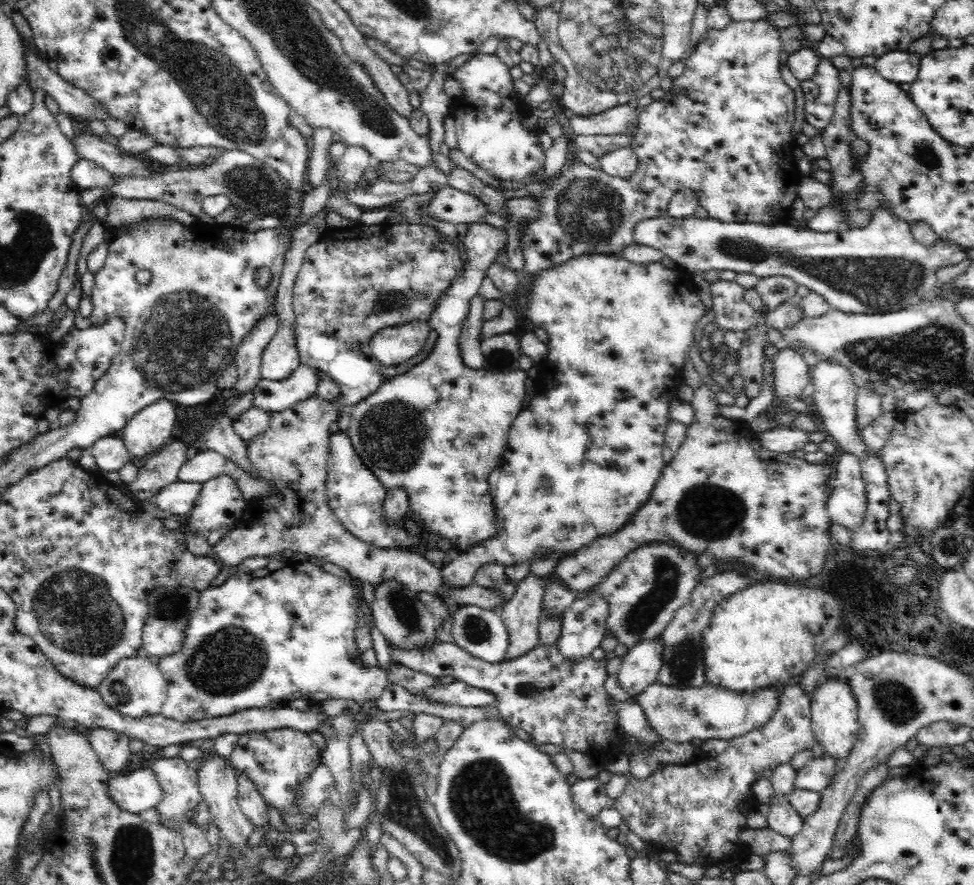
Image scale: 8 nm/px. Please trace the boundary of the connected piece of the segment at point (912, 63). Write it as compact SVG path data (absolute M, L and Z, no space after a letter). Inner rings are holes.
M894 50L876 60L876 70L888 81L911 84L918 78L921 56L910 51Z

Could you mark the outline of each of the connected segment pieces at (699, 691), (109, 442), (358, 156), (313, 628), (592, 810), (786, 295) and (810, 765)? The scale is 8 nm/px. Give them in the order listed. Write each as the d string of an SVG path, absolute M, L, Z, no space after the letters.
M660 681L650 684L637 696L649 727L662 740L684 744L693 740L728 740L762 726L773 715L781 688L762 688L740 693L714 684L702 687L676 688Z
M116 436L98 438L94 445L89 447L89 451L96 459L98 471L101 472L118 472L132 462L122 439Z
M348 145L339 158L338 175L340 178L338 181L341 182L341 186L347 189L346 184L357 183L372 163L372 156L366 147Z
M308 561L290 562L285 567L270 571L264 577L254 577L252 574L232 572L222 585L205 588L200 594L198 610L190 616L188 629L186 630L186 641L182 650L170 656L163 656L157 667L166 681L166 698L160 707L159 713L168 720L174 722L200 722L201 720L212 720L232 716L237 712L250 709L268 708L272 702L282 702L282 706L287 706L293 700L305 700L308 704L320 704L323 701L350 700L356 704L373 702L377 704L378 698L384 694L388 686L386 674L380 666L372 669L364 669L360 660L362 652L356 649L354 643L354 632L358 626L358 598L357 593L350 582L342 577L329 573L322 567Z
M598 778L578 779L571 786L570 792L577 808L590 817L598 815L603 808L610 806L606 785Z
M774 275L760 277L753 286L756 292L762 296L766 302L766 310L760 313L771 317L774 308L781 302L788 301L796 293L796 288L799 287L798 282L788 276Z
M828 753L812 757L804 768L797 772L795 788L822 792L832 780L840 764L840 760Z

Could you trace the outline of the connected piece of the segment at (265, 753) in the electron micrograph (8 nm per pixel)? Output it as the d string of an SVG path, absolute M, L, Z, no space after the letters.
M282 728L278 730L264 730L261 732L248 732L248 734L241 734L238 738L238 744L235 746L234 752L232 752L229 758L232 768L237 772L237 774L243 774L245 778L249 778L249 781L252 783L252 786L255 787L256 792L260 795L260 798L263 798L263 801L266 803L268 808L275 808L278 811L278 814L282 817L284 814L287 816L296 816L300 809L298 809L298 790L302 788L302 784L308 780L312 771L321 763L321 749L318 748L316 743L312 741L309 733L302 732L294 729Z

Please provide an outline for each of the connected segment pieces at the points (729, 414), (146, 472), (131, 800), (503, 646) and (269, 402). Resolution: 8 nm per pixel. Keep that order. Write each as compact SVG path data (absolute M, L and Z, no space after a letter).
M766 344L762 346L763 352L763 360L762 360L762 387L760 387L760 394L758 396L754 396L754 398L748 400L748 404L746 406L738 407L735 409L734 406L724 406L724 404L718 403L718 416L724 418L734 418L739 421L752 421L758 413L762 412L762 410L766 410L766 407L774 404L774 396L772 395L772 385L768 376L768 368L770 359L769 355L765 349Z
M180 439L169 440L158 452L140 463L137 477L128 487L121 485L122 492L131 489L137 501L152 500L163 486L178 481L178 471L190 458L187 446Z
M146 766L126 774L112 774L108 793L123 811L139 815L156 809L164 798L164 789L156 773Z
M472 605L454 607L452 638L460 648L482 662L506 661L504 656L510 646L508 627L492 610Z
M300 364L288 377L281 381L260 379L253 388L254 406L270 412L279 412L295 403L317 396L320 372L315 368Z

